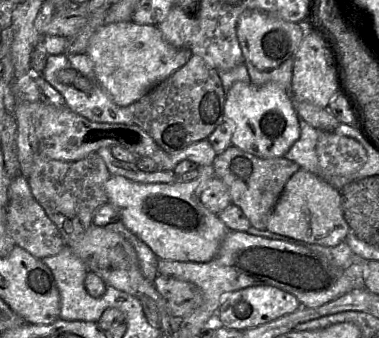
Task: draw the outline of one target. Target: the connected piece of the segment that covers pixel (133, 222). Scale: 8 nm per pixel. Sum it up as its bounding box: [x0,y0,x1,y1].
[105,165,229,262]

